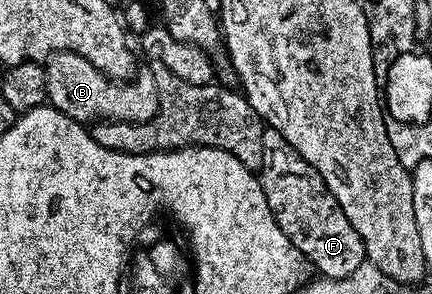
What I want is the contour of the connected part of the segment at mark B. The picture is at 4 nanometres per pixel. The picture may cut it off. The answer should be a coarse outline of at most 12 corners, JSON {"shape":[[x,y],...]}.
{"shape":[[59,51],[47,103],[78,123],[144,123],[157,113],[154,70],[110,79]]}

